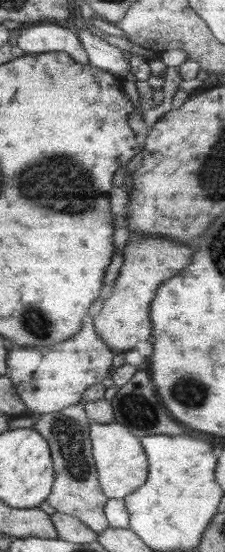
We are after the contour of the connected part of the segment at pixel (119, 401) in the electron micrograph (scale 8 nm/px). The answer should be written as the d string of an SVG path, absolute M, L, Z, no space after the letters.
M136 370L132 378L123 384L111 399L116 415L115 422L124 425L135 434L135 437L144 438L146 435L183 435L185 427L179 425L167 411L167 407L158 395L158 387L148 370Z

